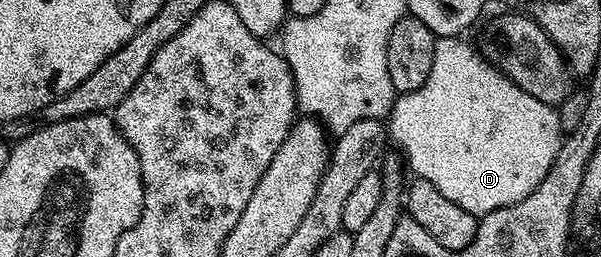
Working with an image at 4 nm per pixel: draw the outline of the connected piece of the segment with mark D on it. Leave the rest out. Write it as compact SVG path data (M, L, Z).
M460 36L437 37L434 48L434 65L430 68L430 76L426 76L426 84L422 84L422 88L418 88L414 92L397 97L396 103L392 105L392 113L386 119L386 129L391 141L400 145L401 152L399 151L399 153L406 159L407 169L409 166L415 177L430 180L430 184L434 184L434 188L438 188L438 192L442 192L442 196L454 200L454 204L466 208L471 214L483 216L492 210L520 202L546 177L548 169L560 155L562 131L559 126L559 116L553 107L542 104L542 100L534 100L534 96L520 91L514 83L509 82L508 77L501 70L497 70L491 62L482 57L479 49L473 43L471 46L470 43L463 42L464 40Z

